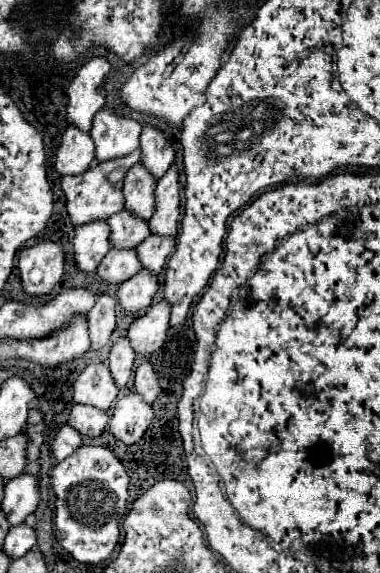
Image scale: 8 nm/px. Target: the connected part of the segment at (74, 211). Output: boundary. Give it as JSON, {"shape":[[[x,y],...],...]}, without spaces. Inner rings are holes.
{"shape":[[[137,151],[121,161],[105,161],[105,165],[93,165],[85,175],[67,175],[61,179],[61,191],[65,193],[65,207],[73,225],[87,225],[93,221],[107,221],[113,213],[123,209],[121,205],[121,181],[125,173],[137,163]]]}

